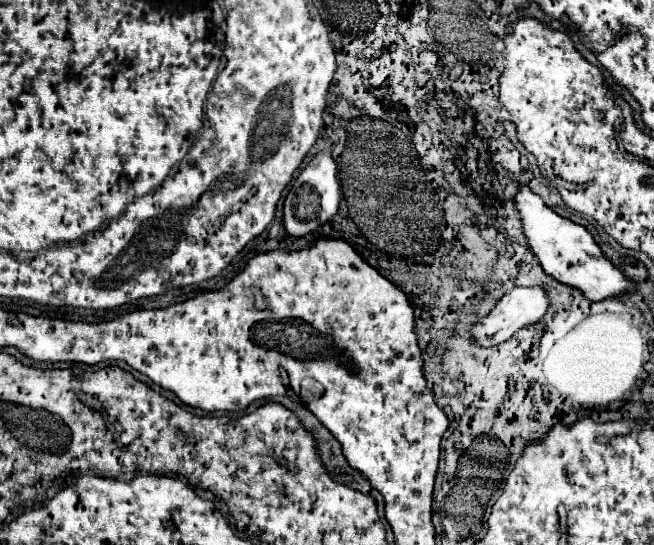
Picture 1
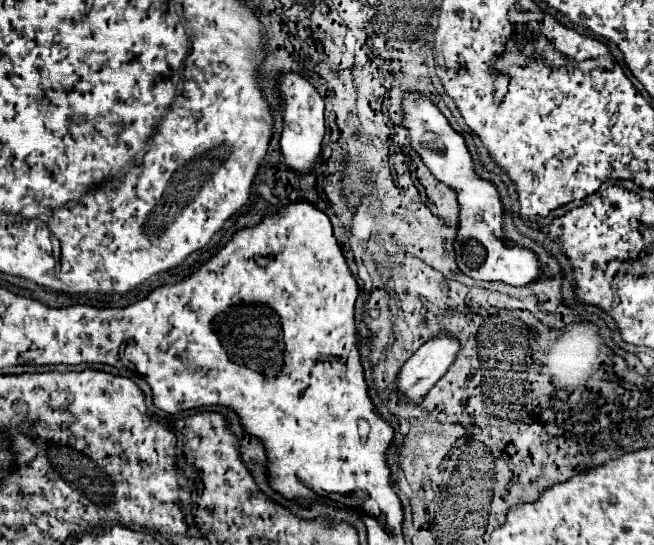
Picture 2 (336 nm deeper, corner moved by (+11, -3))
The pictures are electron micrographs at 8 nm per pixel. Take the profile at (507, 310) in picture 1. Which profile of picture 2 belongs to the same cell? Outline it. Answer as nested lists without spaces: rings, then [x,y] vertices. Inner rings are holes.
[[[441,332],[433,336],[401,368],[397,378],[399,390],[405,392],[413,402],[419,402],[429,392],[429,388],[433,388],[433,384],[449,370],[459,350],[461,342],[453,334]]]

